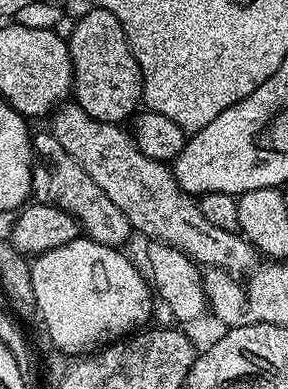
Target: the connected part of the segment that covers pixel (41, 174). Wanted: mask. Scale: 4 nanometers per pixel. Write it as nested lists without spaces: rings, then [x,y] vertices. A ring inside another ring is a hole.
[[[52,133],[45,134],[35,134],[32,139],[36,156],[30,186],[33,198],[56,209],[64,209],[77,219],[85,238],[95,239],[100,245],[121,248],[122,242],[132,235],[128,217],[124,217],[124,213],[116,209],[112,197],[108,197],[108,193],[104,193],[104,189],[100,189],[100,185],[96,185],[96,181],[88,177],[88,173],[84,173],[84,169],[74,160],[72,153],[68,153],[68,149],[64,149],[64,145],[60,145],[60,141],[56,141]]]

